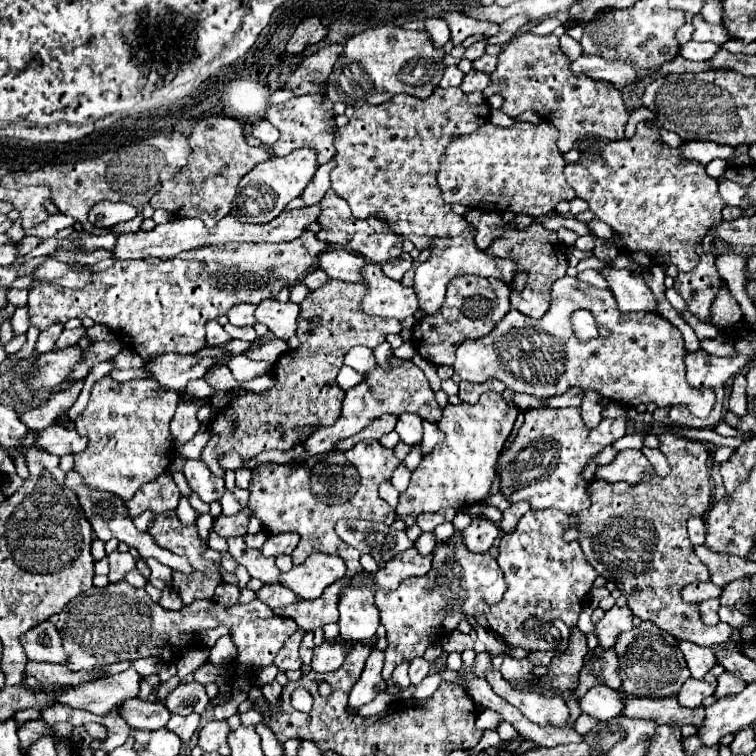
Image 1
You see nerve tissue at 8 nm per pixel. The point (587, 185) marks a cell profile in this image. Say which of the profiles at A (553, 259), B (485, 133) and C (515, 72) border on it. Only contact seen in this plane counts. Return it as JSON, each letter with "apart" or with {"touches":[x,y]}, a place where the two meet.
{"A":"apart","B":{"touches":[567,181]},"C":{"touches":[613,140]}}

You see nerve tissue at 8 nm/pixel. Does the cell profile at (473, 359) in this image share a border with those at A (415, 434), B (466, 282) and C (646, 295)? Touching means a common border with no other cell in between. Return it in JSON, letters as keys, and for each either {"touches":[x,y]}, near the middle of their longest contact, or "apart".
{"A":"apart","B":{"touches":[478,338]},"C":{"touches":[628,311]}}

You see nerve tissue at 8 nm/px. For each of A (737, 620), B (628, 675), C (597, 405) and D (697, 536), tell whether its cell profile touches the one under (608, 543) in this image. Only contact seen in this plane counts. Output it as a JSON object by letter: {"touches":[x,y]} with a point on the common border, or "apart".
{"A":{"touches":[726,623]},"B":{"touches":[661,628]},"C":"apart","D":{"touches":[686,527]}}

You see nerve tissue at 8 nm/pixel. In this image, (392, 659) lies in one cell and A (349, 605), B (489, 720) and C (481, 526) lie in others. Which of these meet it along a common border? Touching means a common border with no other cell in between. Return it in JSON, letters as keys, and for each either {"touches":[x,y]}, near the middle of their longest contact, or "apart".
{"A":{"touches":[377,609]},"B":"apart","C":{"touches":[467,546]}}

